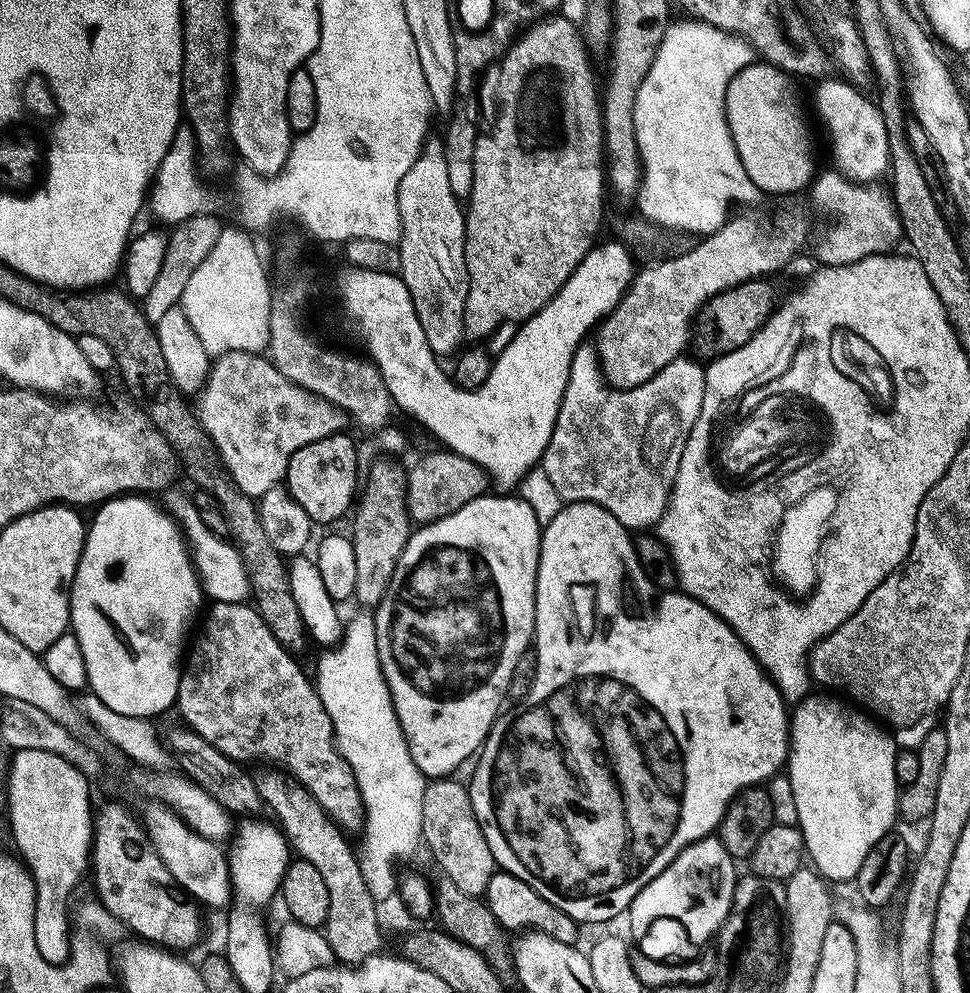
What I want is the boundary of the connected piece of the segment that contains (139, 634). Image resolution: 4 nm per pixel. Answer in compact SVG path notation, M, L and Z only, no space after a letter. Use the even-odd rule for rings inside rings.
M125 494L119 497L112 497L111 500L103 502L97 507L93 520L89 521L84 538L84 549L78 562L76 577L72 583L72 618L70 621L70 632L76 636L78 646L81 647L82 658L85 659L85 670L88 675L87 687L91 695L97 696L111 710L118 714L156 718L159 712L171 709L176 703L178 686L180 685L180 674L182 671L182 657L186 652L184 639L188 636L188 627L200 608L202 593L200 581L197 580L196 569L191 560L189 548L183 536L180 526L172 528L176 522L159 504L154 504L142 494Z

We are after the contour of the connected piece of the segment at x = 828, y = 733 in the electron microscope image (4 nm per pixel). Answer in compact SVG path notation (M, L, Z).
M809 694L791 709L791 747L786 775L794 792L798 827L804 836L806 856L811 867L829 882L852 882L858 870L862 870L866 854L870 854L874 845L893 831L892 823L897 823L898 785L894 778L894 758L898 744L883 732L885 729L871 715L865 714L859 707L835 695L824 695L828 696Z

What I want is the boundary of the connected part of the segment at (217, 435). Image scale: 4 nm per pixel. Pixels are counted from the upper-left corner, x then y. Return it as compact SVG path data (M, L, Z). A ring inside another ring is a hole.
M224 353L211 361L208 379L194 408L219 463L242 494L262 497L288 475L292 455L318 438L337 435L345 413L300 388L272 365L267 355Z

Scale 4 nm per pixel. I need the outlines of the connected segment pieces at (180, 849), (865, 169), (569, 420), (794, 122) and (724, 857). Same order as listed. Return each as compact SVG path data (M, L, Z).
M148 802L144 812L142 811L142 823L148 832L148 840L162 858L166 870L170 870L177 884L188 893L193 901L201 905L209 904L212 908L225 907L224 909L233 903L228 858L225 849L217 841L202 838L184 822L182 817L159 802Z
M825 77L815 86L814 106L822 118L832 142L832 152L834 154L835 169L850 180L856 183L873 183L879 181L882 174L886 174L889 169L890 156L888 144L888 132L877 103L870 99L861 89L850 84L845 79L835 77Z
M588 342L580 344L573 355L569 384L542 461L545 476L550 478L561 501L597 503L629 530L651 529L660 521L672 493L686 440L702 410L705 369L692 360L681 358L670 362L658 370L654 378L633 388L614 388L604 379L595 347Z
M753 62L734 74L726 90L724 109L738 158L764 194L807 189L818 172L812 157L812 132L795 83L789 73L773 64Z
M715 835L704 836L693 844L685 846L654 878L636 895L634 902L626 913L628 928L632 931L631 939L636 939L635 947L648 958L671 961L676 952L672 943L676 936L668 932L664 936L664 920L673 920L684 927L688 940L692 944L704 944L713 939L724 925L724 919L734 898L734 890L738 879L737 861L726 852L726 847Z

